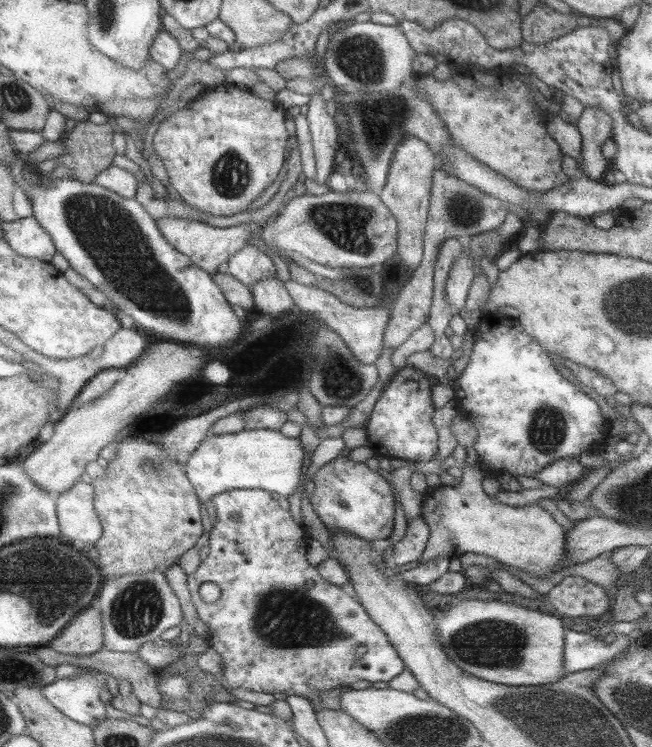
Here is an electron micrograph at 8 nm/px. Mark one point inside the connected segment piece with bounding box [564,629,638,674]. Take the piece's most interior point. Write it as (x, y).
(582, 651)

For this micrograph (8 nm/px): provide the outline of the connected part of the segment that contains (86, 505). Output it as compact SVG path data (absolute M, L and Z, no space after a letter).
M79 480L56 498L60 520L60 538L64 542L82 542L94 546L102 536L102 522L94 511L94 487Z

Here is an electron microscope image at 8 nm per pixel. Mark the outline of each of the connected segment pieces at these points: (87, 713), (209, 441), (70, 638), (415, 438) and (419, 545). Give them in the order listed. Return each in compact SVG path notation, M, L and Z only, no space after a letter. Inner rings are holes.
M102 672L80 673L51 682L43 688L43 693L68 718L94 728L108 718L100 699L107 678L108 674Z
M257 428L235 433L209 434L192 451L185 471L203 504L226 490L258 488L292 496L298 488L304 466L304 446L300 438L291 438L281 431Z
M90 606L67 623L59 636L49 643L49 648L60 654L90 655L104 645L104 625L101 610Z
M406 365L394 372L366 423L365 440L369 441L377 456L418 462L437 458L439 436L433 423L433 386L428 374L422 369Z
M422 514L408 524L406 535L394 547L390 563L399 570L415 565L422 556L430 538L430 529Z

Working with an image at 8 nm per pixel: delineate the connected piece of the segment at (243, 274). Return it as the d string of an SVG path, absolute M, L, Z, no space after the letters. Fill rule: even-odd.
M246 246L229 258L228 273L247 286L276 275L272 259L257 246Z

